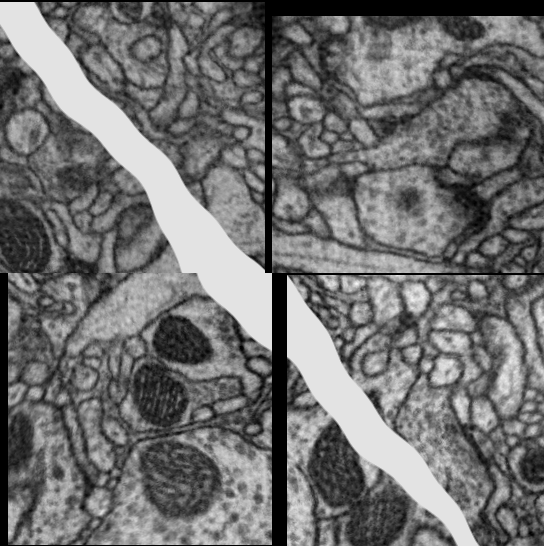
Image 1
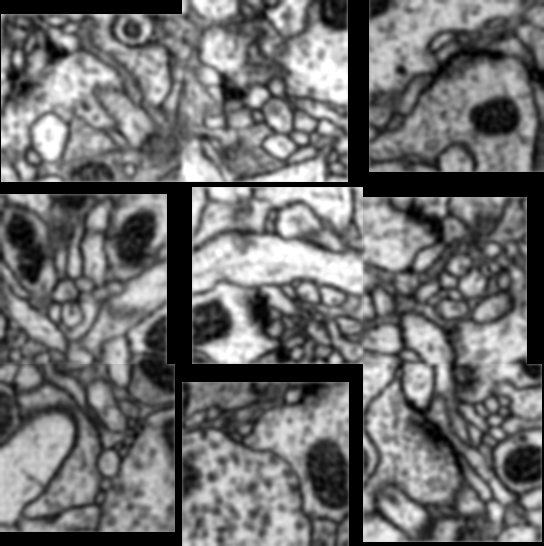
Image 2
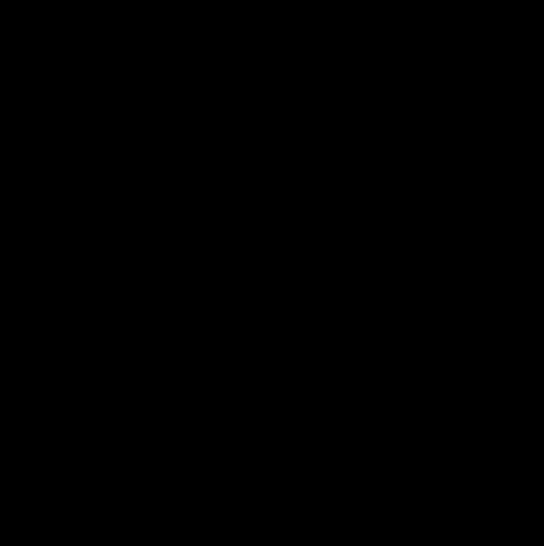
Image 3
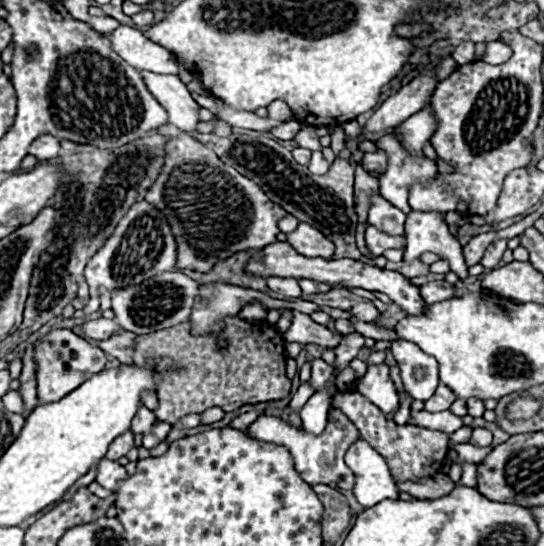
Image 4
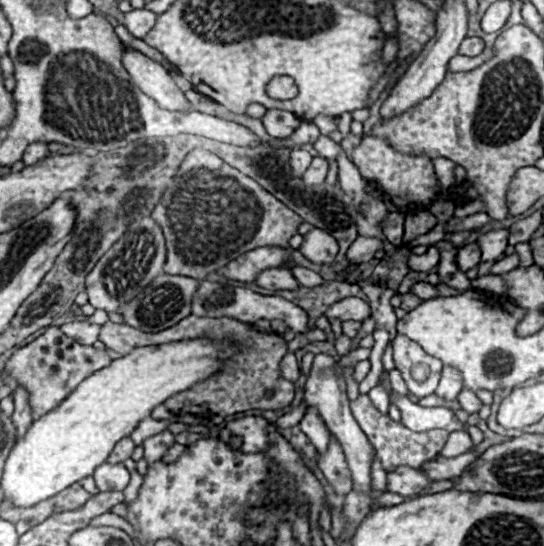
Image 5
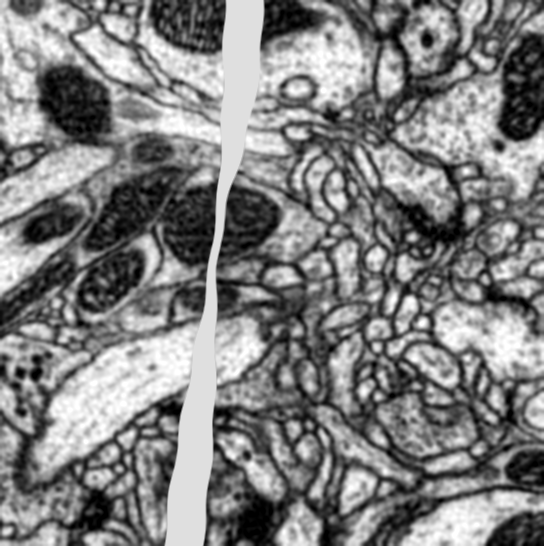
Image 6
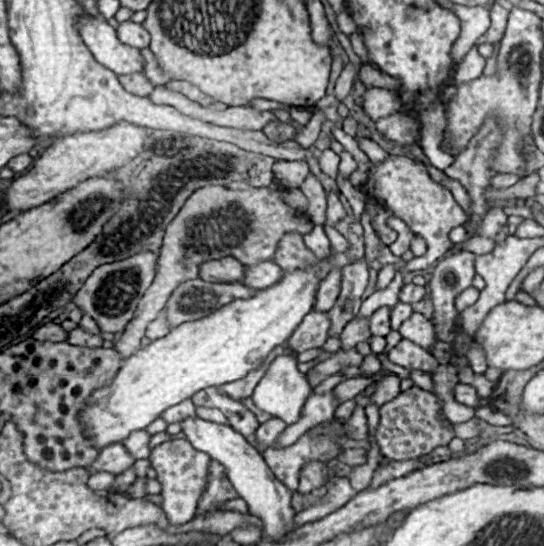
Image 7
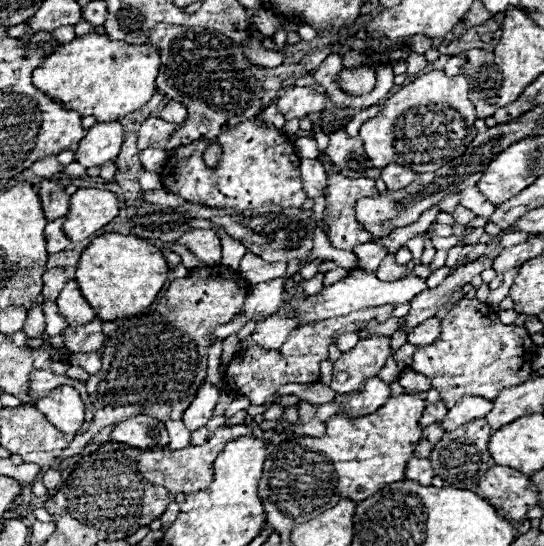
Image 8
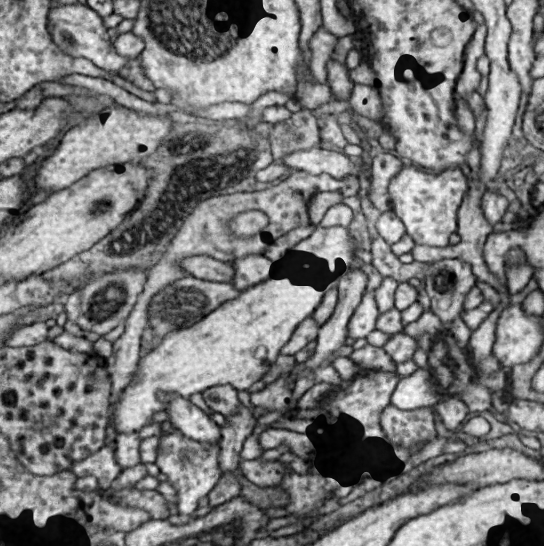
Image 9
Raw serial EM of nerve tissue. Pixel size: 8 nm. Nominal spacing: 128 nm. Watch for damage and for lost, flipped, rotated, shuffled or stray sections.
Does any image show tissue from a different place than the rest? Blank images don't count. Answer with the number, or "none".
8

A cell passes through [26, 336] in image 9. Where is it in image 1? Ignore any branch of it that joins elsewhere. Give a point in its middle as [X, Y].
[136, 348]

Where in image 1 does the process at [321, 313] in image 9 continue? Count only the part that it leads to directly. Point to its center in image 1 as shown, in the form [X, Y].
[292, 203]

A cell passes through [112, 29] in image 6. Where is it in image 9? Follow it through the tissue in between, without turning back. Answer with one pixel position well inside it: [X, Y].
[128, 45]

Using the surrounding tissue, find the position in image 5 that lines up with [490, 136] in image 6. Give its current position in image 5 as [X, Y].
[480, 136]

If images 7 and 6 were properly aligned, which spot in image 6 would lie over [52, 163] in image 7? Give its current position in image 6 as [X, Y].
[48, 163]

